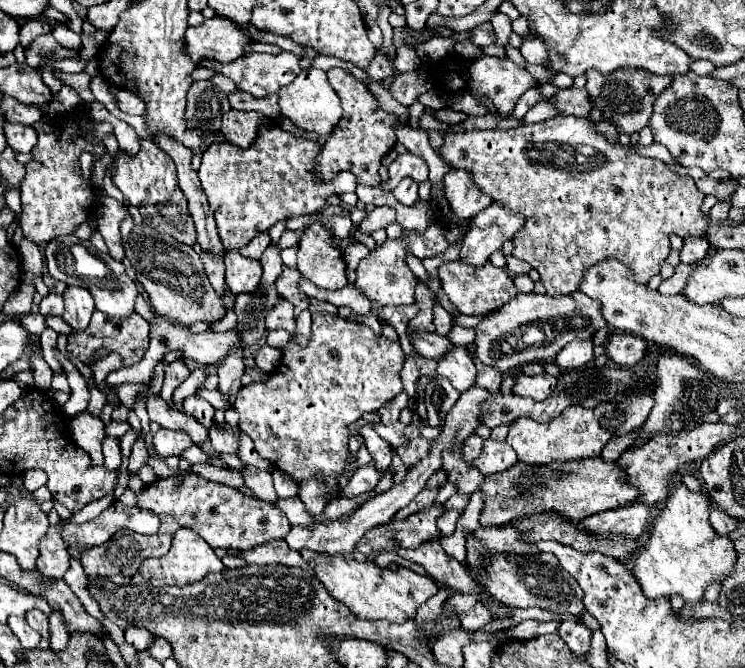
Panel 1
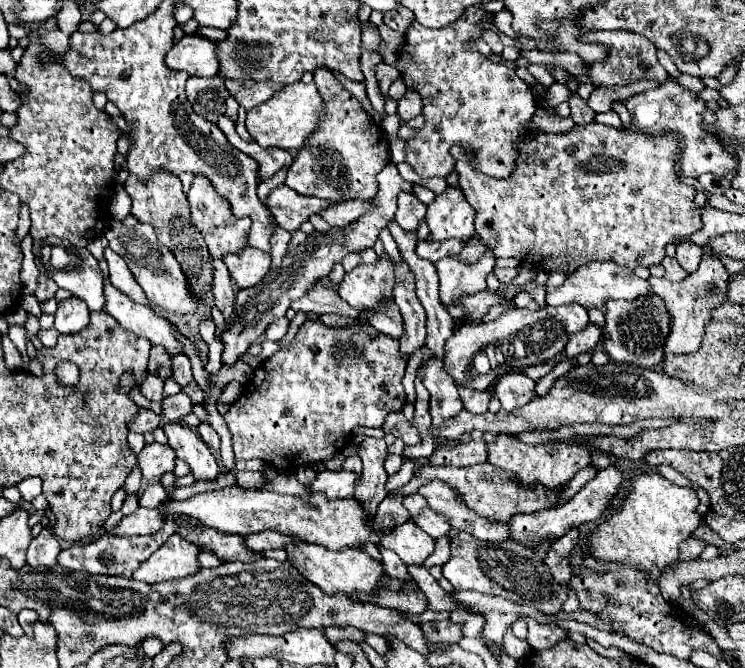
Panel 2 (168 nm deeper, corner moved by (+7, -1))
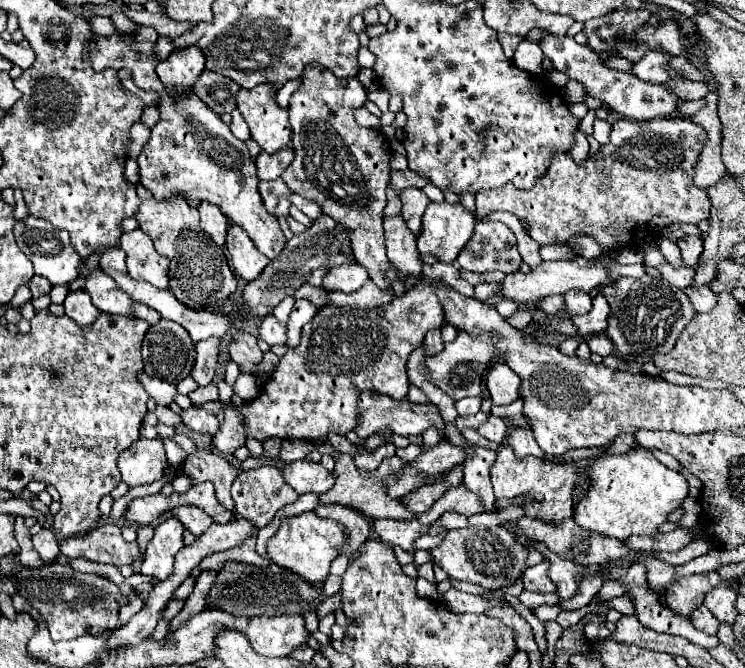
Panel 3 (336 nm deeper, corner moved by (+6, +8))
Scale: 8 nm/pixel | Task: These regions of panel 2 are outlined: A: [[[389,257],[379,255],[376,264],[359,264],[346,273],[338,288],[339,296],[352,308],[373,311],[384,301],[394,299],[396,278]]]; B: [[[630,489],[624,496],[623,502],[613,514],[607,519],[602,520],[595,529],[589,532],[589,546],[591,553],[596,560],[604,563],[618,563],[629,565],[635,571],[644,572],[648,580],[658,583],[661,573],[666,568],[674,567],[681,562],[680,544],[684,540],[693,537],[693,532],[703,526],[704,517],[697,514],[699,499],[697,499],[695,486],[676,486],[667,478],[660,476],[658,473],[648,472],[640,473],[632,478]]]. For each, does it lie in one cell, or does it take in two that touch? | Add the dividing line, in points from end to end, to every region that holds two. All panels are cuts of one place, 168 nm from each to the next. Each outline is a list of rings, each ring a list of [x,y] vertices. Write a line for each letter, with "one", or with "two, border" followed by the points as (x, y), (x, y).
A: one
B: one

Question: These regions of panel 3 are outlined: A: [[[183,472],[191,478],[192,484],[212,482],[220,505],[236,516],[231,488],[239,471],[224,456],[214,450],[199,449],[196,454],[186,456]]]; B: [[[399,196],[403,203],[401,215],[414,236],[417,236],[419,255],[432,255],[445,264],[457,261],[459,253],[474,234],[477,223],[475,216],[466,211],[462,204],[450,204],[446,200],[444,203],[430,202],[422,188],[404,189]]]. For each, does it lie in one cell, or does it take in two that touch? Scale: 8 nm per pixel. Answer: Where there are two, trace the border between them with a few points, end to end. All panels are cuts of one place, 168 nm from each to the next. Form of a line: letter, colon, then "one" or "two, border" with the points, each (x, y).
A: one
B: two, border (431, 202), (423, 211), (419, 236)

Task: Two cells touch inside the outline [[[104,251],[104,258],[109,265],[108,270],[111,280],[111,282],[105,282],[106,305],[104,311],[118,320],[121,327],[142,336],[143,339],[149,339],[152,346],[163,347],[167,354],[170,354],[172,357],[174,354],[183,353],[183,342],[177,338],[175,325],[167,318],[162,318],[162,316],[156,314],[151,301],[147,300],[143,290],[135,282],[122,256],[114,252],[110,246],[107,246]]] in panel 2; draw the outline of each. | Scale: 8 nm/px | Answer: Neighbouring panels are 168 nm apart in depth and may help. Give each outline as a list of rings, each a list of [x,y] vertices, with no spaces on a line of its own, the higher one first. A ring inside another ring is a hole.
[[[107,246],[104,251],[104,258],[109,265],[108,270],[111,284],[113,284],[115,288],[118,288],[120,292],[124,292],[133,302],[153,307],[151,301],[147,300],[145,293],[140,289],[139,284],[135,282],[122,256],[114,252],[110,246]]]
[[[105,282],[105,299],[104,311],[118,320],[121,327],[149,339],[152,346],[163,347],[172,357],[183,353],[183,342],[177,338],[175,325],[158,316],[153,307],[133,302],[111,282]]]

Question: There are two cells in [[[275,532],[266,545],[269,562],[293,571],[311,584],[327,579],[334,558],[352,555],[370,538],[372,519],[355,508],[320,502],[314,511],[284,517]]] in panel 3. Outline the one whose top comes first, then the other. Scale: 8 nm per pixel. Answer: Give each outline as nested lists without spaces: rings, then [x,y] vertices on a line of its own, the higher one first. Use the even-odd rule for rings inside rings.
[[[320,502],[313,513],[317,513],[319,517],[334,519],[345,528],[347,542],[339,550],[339,555],[352,555],[372,534],[372,519],[355,508]]]
[[[306,511],[294,517],[284,517],[275,532],[266,545],[269,562],[293,571],[310,584],[327,579],[330,564],[339,556],[344,542],[347,542],[347,532],[341,523],[319,517],[313,511]]]

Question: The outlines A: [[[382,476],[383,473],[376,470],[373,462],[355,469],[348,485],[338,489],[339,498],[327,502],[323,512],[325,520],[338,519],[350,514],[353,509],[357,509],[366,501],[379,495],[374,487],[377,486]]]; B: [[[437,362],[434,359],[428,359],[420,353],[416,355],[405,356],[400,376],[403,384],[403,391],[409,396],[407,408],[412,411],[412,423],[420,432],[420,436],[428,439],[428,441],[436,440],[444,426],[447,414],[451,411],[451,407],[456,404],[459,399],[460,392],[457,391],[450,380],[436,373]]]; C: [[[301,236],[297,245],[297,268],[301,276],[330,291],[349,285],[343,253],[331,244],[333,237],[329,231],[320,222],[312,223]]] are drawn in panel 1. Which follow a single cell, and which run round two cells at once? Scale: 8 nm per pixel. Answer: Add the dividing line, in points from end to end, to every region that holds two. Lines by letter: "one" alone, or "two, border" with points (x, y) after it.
A: two, border (373, 489), (354, 497), (339, 496)
B: one
C: one

